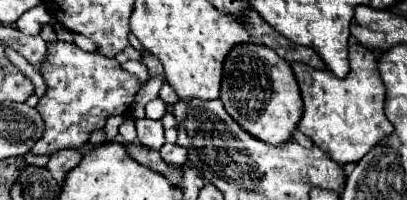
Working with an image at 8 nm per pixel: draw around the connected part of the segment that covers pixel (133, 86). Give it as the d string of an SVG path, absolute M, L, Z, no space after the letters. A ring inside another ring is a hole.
M68 42L48 44L46 62L40 70L48 84L48 92L44 98L40 98L36 106L36 110L42 114L46 122L46 134L42 136L42 142L34 144L32 154L50 156L52 152L64 148L80 148L88 142L94 130L104 128L110 116L126 114L130 110L134 96L140 90L140 84L136 76L116 68L118 64L114 62L116 60L106 60L96 52L84 52L76 44L68 44ZM98 66L108 66L106 70L110 70L110 84L108 84L110 98L98 98Z

